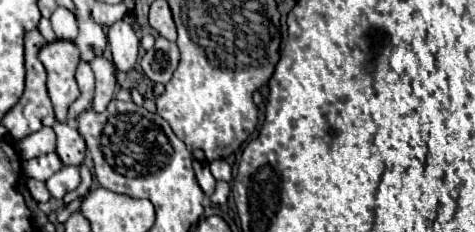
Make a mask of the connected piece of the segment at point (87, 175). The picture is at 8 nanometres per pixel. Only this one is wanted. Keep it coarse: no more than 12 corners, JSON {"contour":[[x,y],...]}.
{"contour":[[86,163],[80,165],[80,187],[64,197],[64,203],[88,193],[92,173]]}

